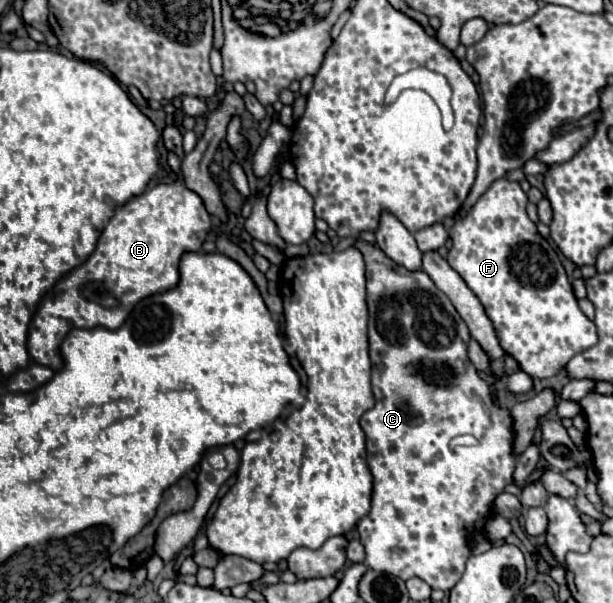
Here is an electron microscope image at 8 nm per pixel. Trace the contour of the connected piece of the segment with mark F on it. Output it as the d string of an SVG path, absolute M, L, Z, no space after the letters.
M497 180L469 216L449 230L453 246L447 262L485 306L503 350L519 362L523 372L551 378L575 354L597 344L597 328L581 312L557 252L537 232L525 206L527 194L519 182Z

